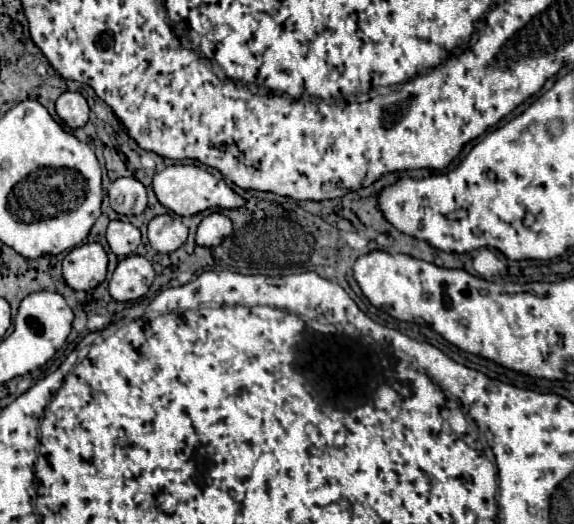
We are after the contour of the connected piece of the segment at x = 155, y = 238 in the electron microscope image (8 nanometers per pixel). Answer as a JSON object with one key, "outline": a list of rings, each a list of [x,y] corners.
{"outline":[[[163,214],[149,222],[147,236],[157,252],[175,252],[187,240],[187,226],[177,216]]]}

